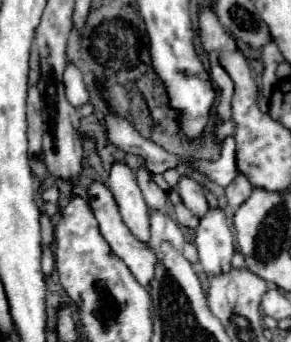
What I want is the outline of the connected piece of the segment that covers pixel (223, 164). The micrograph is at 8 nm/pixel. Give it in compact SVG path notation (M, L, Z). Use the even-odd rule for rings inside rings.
M229 136L223 144L223 154L217 162L197 162L195 168L203 174L207 174L209 180L213 180L215 184L219 184L221 188L229 186L229 182L233 182L233 178L237 176L237 164L235 164L235 140L233 136Z

